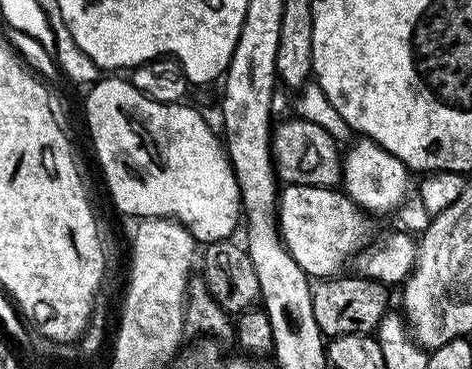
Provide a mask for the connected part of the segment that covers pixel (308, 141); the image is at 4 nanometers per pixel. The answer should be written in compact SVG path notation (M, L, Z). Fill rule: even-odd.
M291 116L291 121L282 121L273 126L270 150L274 152L274 171L279 182L286 185L325 185L334 187L342 180L342 158L339 142L332 134L316 123Z

